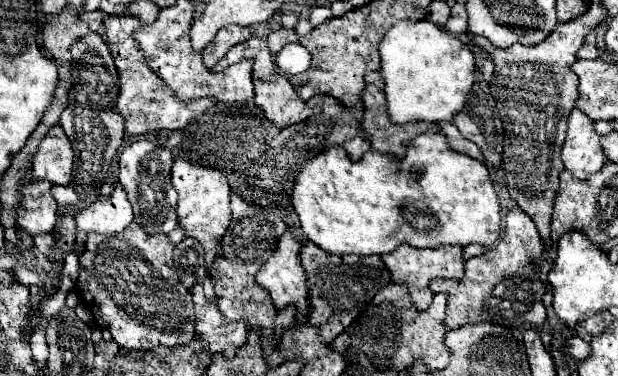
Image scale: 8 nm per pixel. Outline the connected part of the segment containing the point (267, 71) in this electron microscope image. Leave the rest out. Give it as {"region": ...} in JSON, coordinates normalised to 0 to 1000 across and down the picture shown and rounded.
{"region":[[[405,101],[392,117],[382,117],[369,133],[369,144],[346,176],[346,186],[362,186],[366,176],[379,170],[379,165],[388,165],[395,154],[408,154],[411,160],[411,176],[408,176],[408,213],[411,213],[411,245],[414,245],[414,277],[421,287],[421,298],[440,319],[447,335],[460,340],[460,335],[469,335],[469,330],[485,327],[506,303],[506,290],[498,282],[498,271],[492,271],[482,250],[479,250],[479,234],[447,191],[443,170],[440,170],[440,138],[434,133],[434,117],[430,117],[430,101]]]}

